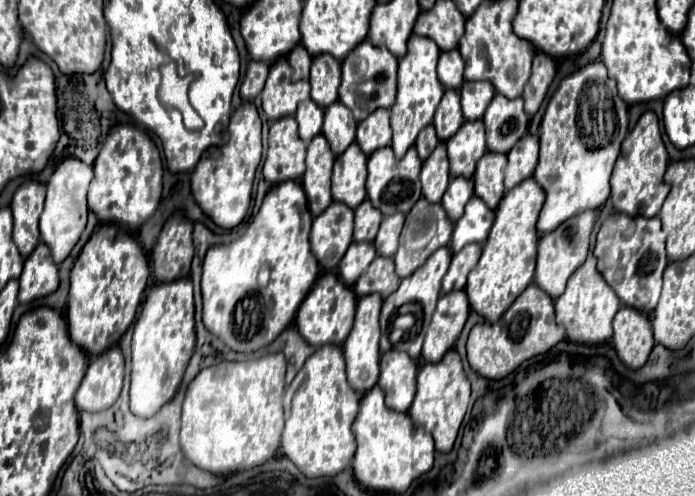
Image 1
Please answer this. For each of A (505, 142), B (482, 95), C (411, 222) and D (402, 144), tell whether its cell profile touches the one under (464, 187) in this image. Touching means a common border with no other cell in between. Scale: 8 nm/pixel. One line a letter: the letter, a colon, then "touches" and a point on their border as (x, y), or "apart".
A: apart
B: apart
C: touches (446, 213)
D: apart

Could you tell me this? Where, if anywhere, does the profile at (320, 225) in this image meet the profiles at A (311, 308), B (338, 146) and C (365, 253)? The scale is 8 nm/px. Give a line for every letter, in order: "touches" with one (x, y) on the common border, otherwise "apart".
A: touches (328, 270)
B: apart
C: touches (343, 255)

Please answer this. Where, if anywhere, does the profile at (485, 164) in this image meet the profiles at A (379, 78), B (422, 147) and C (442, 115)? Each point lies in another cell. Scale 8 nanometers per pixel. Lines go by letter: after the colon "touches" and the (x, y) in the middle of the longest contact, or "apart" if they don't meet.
A: apart
B: apart
C: apart

